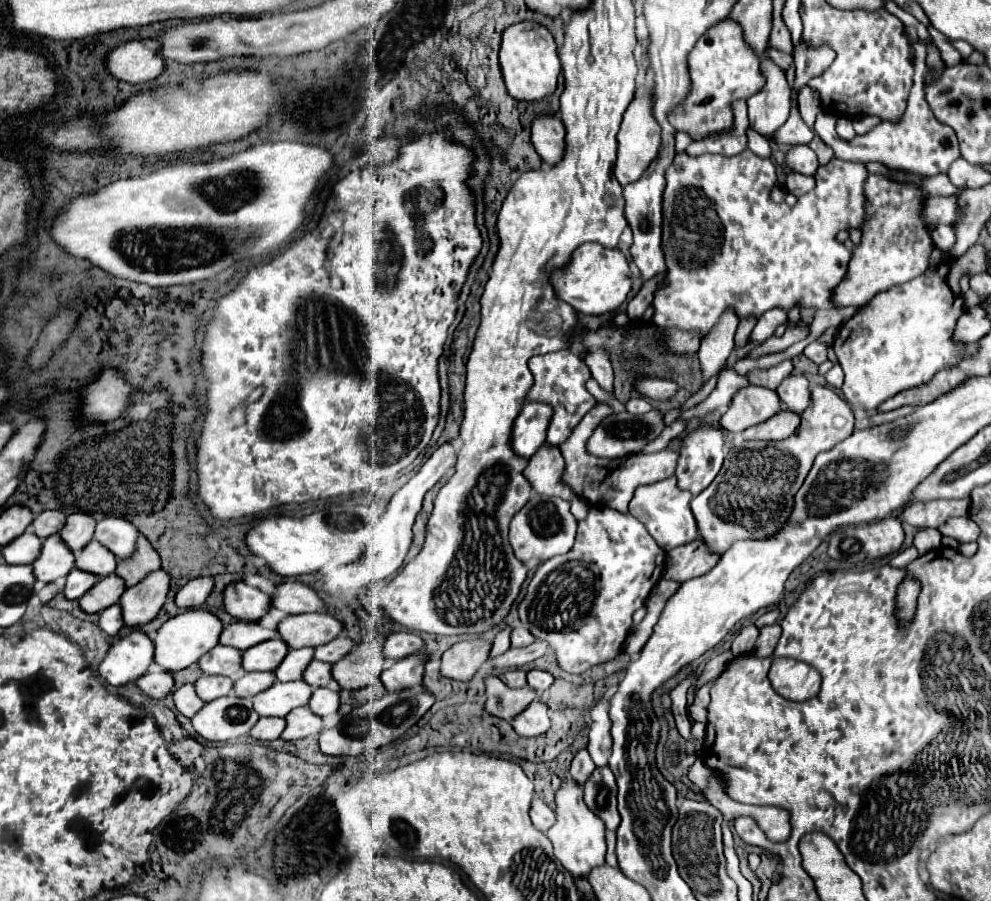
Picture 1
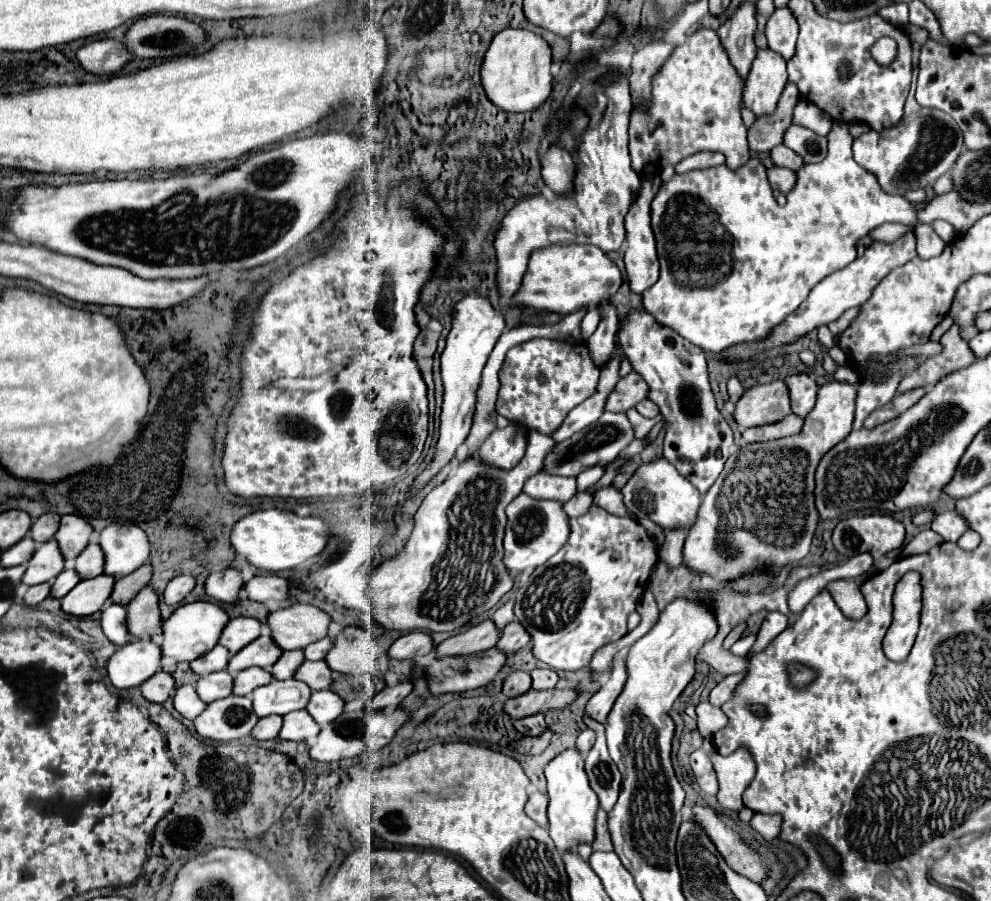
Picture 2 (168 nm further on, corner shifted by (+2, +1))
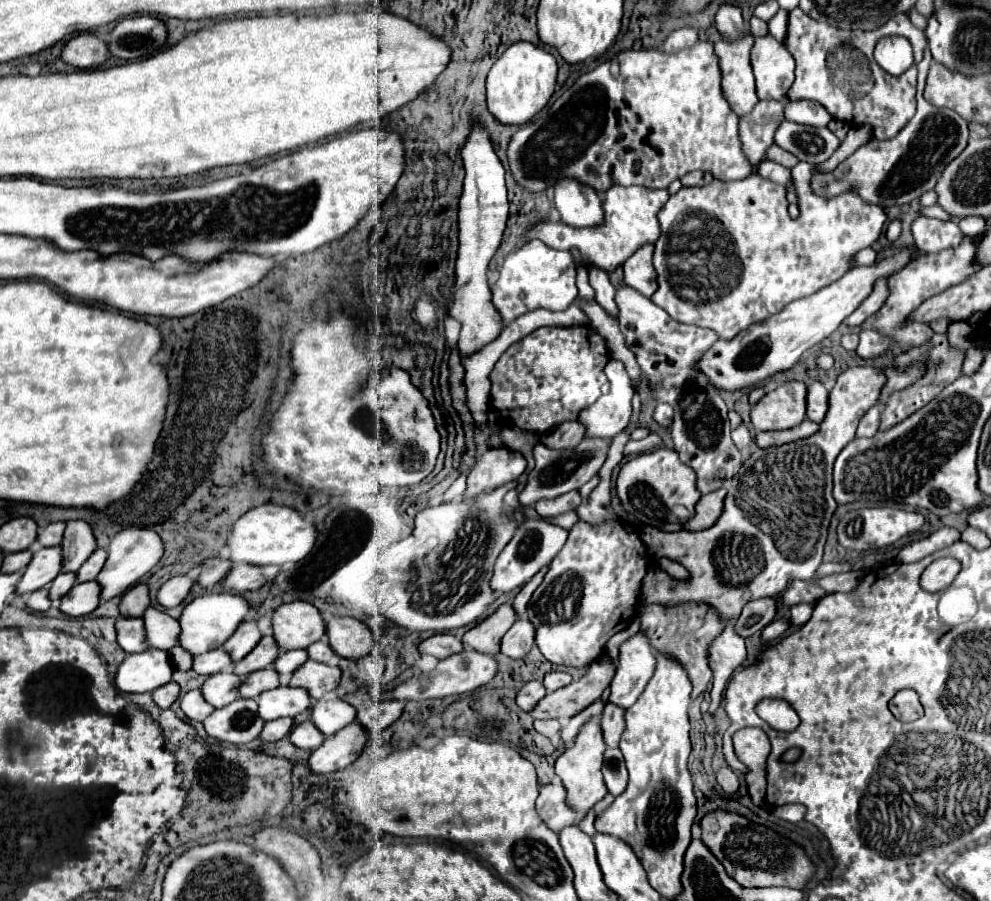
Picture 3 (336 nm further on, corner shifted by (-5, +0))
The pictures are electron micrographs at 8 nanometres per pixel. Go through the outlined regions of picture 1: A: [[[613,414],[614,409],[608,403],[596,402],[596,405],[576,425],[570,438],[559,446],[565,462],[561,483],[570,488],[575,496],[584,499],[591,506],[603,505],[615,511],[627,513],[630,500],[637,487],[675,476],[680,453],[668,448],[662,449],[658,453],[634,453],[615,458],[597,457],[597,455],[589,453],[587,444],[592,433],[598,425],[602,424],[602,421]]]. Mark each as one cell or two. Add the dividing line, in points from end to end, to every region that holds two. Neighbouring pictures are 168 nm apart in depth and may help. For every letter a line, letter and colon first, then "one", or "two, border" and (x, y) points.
A: one

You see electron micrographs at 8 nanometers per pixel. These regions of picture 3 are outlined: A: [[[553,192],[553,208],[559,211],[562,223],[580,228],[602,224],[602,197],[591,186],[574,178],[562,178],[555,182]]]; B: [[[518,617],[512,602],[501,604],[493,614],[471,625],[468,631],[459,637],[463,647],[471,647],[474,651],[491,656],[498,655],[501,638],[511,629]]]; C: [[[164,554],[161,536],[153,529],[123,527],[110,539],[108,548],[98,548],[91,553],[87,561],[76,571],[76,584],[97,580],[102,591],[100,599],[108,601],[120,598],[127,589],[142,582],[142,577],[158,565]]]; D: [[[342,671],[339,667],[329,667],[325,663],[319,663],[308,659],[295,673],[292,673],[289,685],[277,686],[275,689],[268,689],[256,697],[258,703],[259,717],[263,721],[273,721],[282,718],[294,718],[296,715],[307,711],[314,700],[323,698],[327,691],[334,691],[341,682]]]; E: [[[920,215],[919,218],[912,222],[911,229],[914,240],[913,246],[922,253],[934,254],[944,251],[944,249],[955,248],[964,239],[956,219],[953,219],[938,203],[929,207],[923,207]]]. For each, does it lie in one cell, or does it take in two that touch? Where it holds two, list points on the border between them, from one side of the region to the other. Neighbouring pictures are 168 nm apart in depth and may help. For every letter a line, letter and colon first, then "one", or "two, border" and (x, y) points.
A: one
B: one
C: two, border (107, 549), (107, 556), (95, 577), (96, 579)
D: two, border (289, 685), (302, 686), (313, 700)
E: two, border (921, 216), (944, 220), (952, 219)

